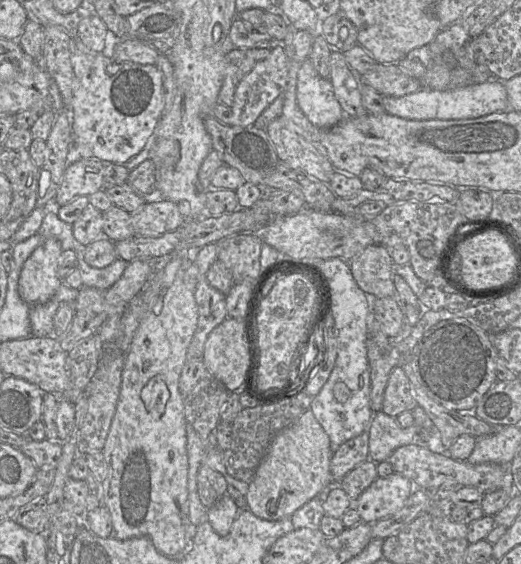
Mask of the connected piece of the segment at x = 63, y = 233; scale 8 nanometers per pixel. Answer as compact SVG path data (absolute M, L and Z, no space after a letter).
M53 208L47 209L38 233L44 238L57 239L62 250L74 250L77 259L84 258L85 246L74 237L72 224L63 221Z

